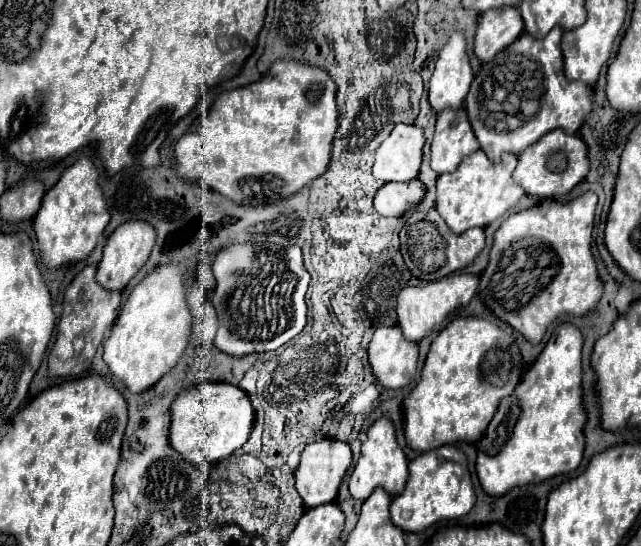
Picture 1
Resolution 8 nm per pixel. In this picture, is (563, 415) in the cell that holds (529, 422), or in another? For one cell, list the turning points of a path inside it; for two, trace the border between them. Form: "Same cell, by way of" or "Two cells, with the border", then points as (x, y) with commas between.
Same cell, by way of (546, 416)

